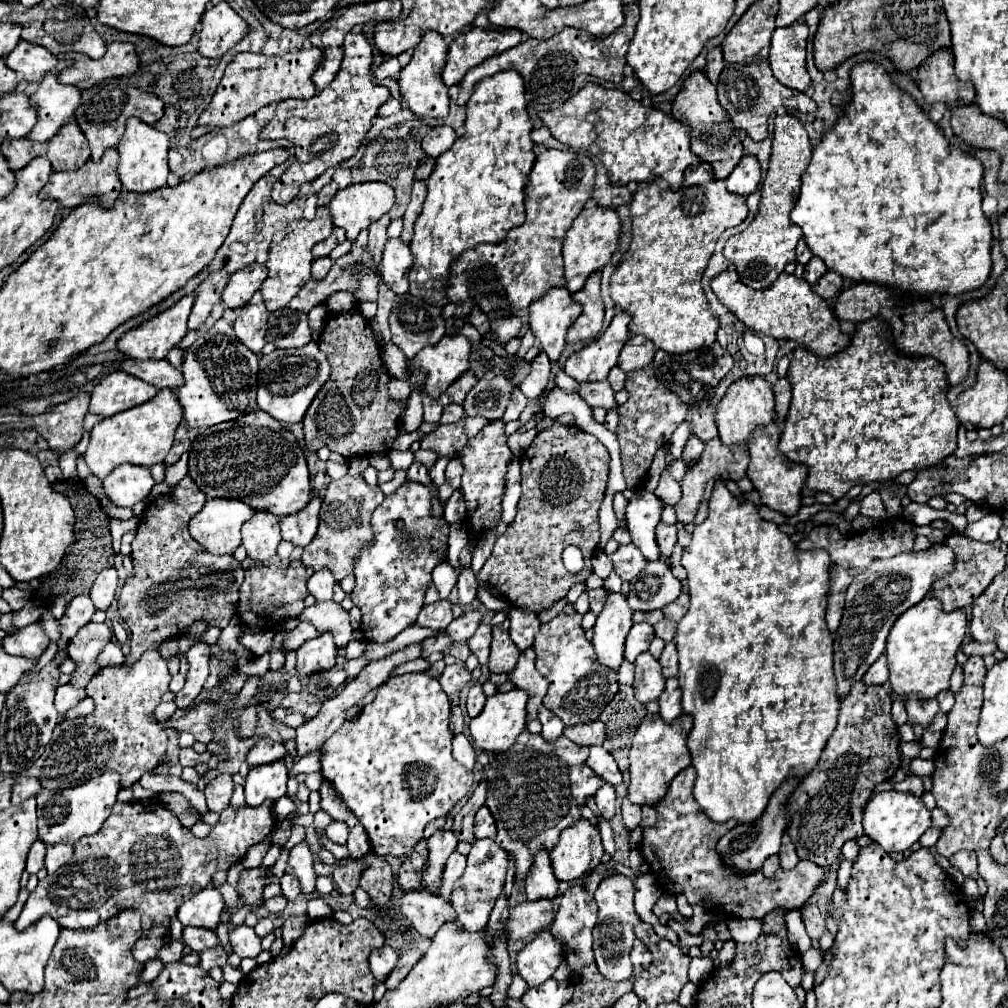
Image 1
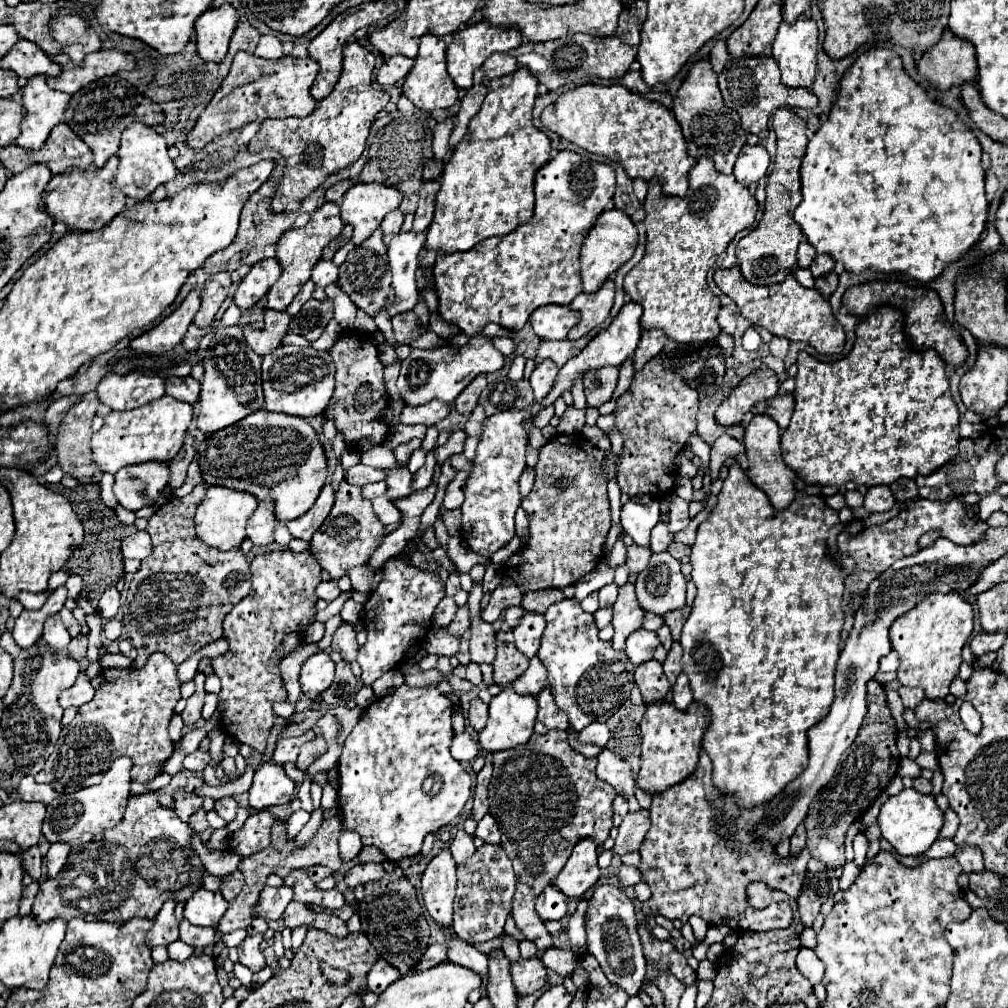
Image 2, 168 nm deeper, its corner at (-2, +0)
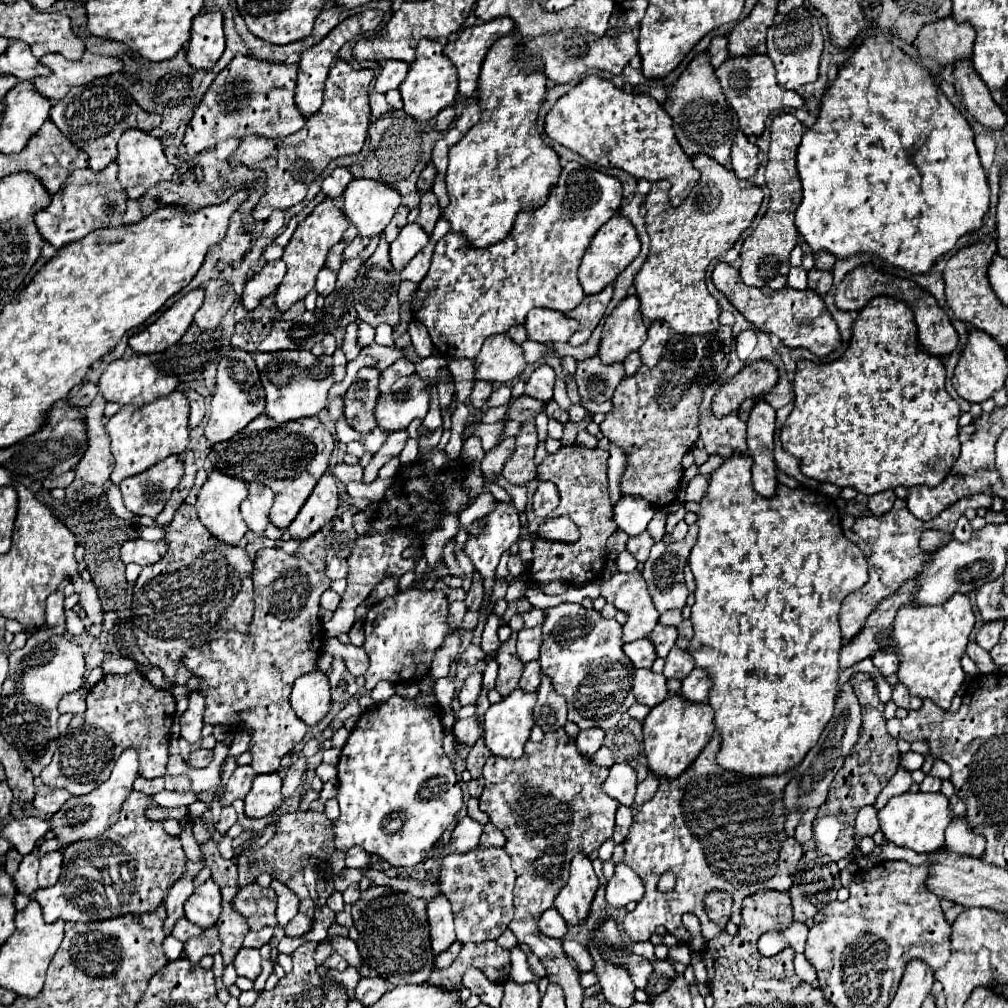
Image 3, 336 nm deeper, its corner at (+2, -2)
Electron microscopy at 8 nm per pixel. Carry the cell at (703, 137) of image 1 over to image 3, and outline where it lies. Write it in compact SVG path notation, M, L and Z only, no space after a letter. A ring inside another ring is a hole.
M698 54L688 68L682 72L678 82L672 86L666 102L662 104L664 110L672 118L672 126L676 132L676 138L686 152L686 156L696 156L696 154L706 154L714 158L718 164L724 168L732 170L730 162L730 148L734 142L734 136L738 134L738 116L734 110L728 106L720 82L714 74L714 68L710 64L708 54Z

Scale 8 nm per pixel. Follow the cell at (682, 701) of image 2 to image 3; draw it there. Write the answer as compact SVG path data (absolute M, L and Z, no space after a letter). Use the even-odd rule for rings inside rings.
M694 668L694 670L682 680L680 694L682 694L688 702L706 702L708 690L710 690L710 680L708 680L706 670Z

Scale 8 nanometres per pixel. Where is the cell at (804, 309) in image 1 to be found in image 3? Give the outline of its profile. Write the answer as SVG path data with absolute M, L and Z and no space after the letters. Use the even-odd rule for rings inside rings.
M718 264L712 274L714 286L736 306L736 310L752 322L758 330L774 334L782 340L788 348L808 348L816 356L826 356L842 346L840 330L830 316L830 312L824 306L824 300L814 294L814 290L794 290L790 286L784 286L782 290L766 290L766 288L754 288L746 286L738 274L736 266L730 264Z

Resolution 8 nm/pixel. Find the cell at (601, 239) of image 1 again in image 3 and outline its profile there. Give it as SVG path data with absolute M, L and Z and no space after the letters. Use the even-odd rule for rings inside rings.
M624 216L610 218L594 234L594 240L586 248L586 254L584 254L582 264L578 268L578 278L580 278L584 292L586 294L598 294L600 290L604 290L604 286L612 284L616 280L616 276L638 256L638 252L640 252L640 238L636 234L636 228L632 226L632 222Z

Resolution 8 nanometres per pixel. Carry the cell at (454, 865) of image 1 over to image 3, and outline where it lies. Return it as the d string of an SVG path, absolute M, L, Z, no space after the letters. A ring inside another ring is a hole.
M464 816L458 820L456 828L452 830L450 846L454 852L468 852L478 846L480 836L482 836L482 824L474 822L470 816Z

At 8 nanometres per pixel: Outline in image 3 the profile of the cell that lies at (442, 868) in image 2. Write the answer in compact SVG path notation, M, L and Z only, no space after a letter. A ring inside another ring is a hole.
M442 890L432 900L428 900L426 912L428 912L428 924L430 924L432 950L436 954L440 954L456 940L452 908L450 908L450 902Z

